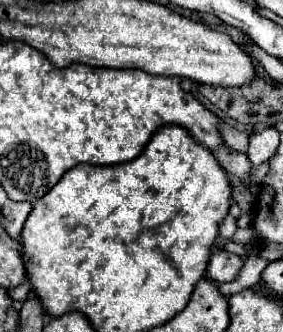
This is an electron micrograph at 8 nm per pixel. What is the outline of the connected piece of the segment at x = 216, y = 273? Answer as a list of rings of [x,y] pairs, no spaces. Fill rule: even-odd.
[[[212,251],[204,277],[214,281],[214,283],[218,283],[218,285],[226,283],[226,281],[232,281],[238,275],[238,271],[242,269],[242,263],[244,261],[234,253]]]

